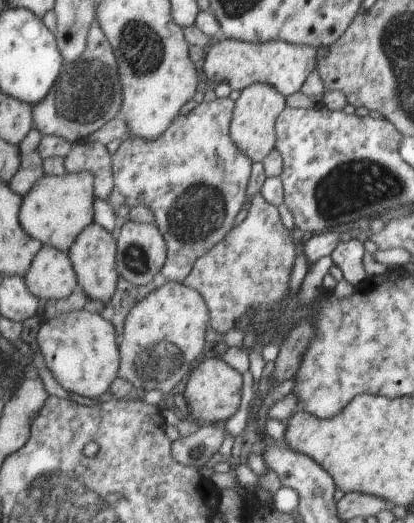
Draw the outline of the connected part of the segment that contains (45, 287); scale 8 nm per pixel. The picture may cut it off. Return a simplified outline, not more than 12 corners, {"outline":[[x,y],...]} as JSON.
{"outline":[[47,244],[25,281],[46,301],[80,286],[70,252]]}

